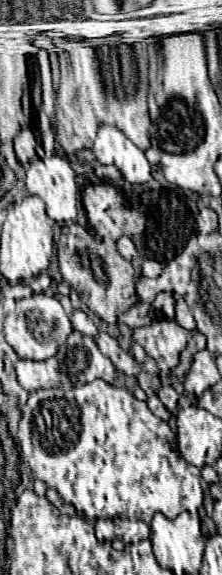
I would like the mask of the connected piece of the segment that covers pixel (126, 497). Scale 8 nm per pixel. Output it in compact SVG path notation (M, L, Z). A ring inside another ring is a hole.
M95 380L91 384L85 384L87 396L77 398L75 402L81 410L81 432L79 442L71 450L61 450L59 454L51 454L49 450L43 450L43 446L35 446L31 438L31 418L33 410L39 402L27 402L23 406L23 416L17 430L17 440L21 446L23 458L27 458L33 478L45 482L47 488L53 488L59 492L59 496L73 504L75 510L89 520L89 508L91 508L91 520L111 520L111 518L129 518L129 520L143 520L151 522L155 512L165 514L169 520L177 518L181 512L189 512L196 515L199 506L203 504L203 479L201 470L189 462L177 452L175 432L169 428L167 422L153 416L145 402L139 402L129 390L117 388L113 384L107 384L103 380Z

